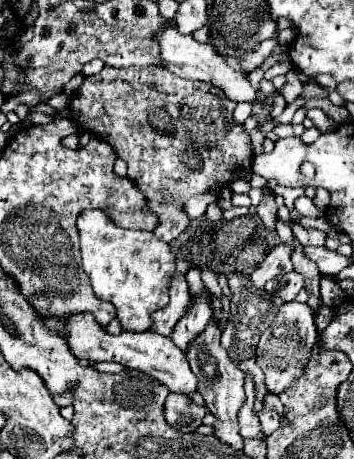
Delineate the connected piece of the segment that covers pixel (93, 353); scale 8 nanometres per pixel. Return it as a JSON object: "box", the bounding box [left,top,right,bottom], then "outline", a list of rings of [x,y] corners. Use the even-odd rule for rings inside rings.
{"box":[42,313,196,393],"outline":[[[78,313],[72,317],[56,317],[46,315],[42,317],[48,331],[54,331],[56,335],[64,335],[66,345],[78,359],[90,359],[90,361],[116,361],[122,363],[128,369],[136,369],[142,373],[152,375],[162,385],[166,385],[172,393],[194,393],[196,391],[196,375],[190,371],[190,365],[186,361],[186,355],[172,343],[170,337],[164,337],[156,331],[142,331],[142,333],[130,333],[122,331],[118,335],[110,335],[94,315],[90,313]]]}

